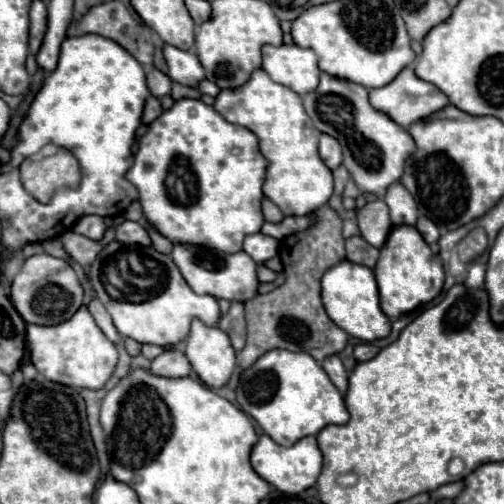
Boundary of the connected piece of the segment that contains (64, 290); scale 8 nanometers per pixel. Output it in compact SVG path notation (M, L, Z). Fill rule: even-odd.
M48 253L28 257L22 271L12 281L10 301L26 323L58 325L62 321L68 321L80 309L82 299L84 287L80 285L76 271L64 259L56 259Z

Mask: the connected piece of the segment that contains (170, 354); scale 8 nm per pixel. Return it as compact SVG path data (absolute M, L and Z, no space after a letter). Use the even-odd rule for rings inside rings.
M168 349L152 361L150 373L158 375L158 377L176 379L176 377L188 377L192 373L192 367L190 367L188 359L184 357L184 353Z

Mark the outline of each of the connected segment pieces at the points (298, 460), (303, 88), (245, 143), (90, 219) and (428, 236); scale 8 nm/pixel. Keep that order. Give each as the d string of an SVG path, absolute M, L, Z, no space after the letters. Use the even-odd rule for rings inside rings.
M262 435L260 441L252 449L250 461L252 461L254 471L264 481L268 481L278 491L288 493L288 495L296 495L296 493L302 493L302 491L314 487L318 481L318 475L322 471L322 453L318 449L316 437L304 437L298 443L294 443L292 447L282 447L278 443L274 443L268 435Z
M264 45L262 47L262 69L272 81L290 87L298 95L306 95L318 87L320 69L316 55L310 49L298 45Z
M180 99L172 109L164 111L154 123L150 123L146 135L140 139L134 165L128 169L126 179L138 189L138 201L150 227L172 243L204 245L222 253L238 253L242 251L244 237L258 233L264 223L262 185L266 167L268 161L260 153L258 137L250 129L228 123L212 105L206 105L200 99ZM170 175L196 175L196 185L192 185L188 193L182 187L168 185Z
M86 215L82 219L78 219L72 227L74 233L80 233L92 241L102 241L104 237L104 231L106 231L106 225L102 221L100 215Z
M420 217L420 219L418 219L416 229L422 233L422 237L426 239L428 245L432 245L432 243L436 243L436 241L440 239L440 231L438 231L436 223L430 221L430 219L426 219L426 217Z

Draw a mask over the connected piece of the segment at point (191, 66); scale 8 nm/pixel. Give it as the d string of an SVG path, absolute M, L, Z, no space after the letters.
M164 45L164 57L168 63L168 77L172 81L196 89L198 83L204 79L204 71L196 53Z

